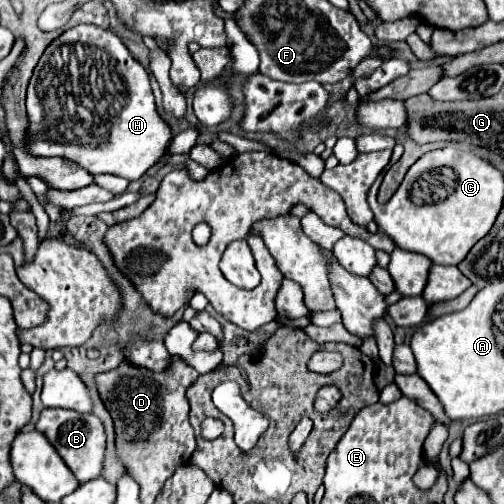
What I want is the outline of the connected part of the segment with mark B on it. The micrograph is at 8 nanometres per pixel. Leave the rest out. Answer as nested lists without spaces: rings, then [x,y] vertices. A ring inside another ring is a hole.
[[[44,409],[36,423],[36,431],[44,433],[46,439],[50,439],[50,443],[62,455],[68,469],[74,473],[76,481],[86,483],[100,475],[106,435],[104,435],[104,427],[96,415],[76,413],[70,409]]]

